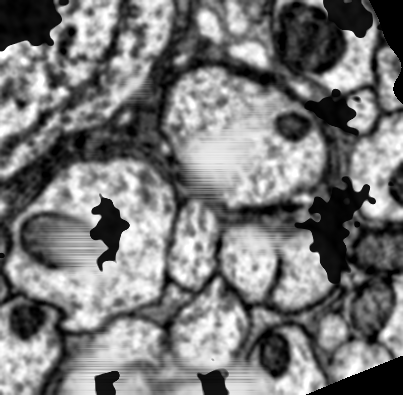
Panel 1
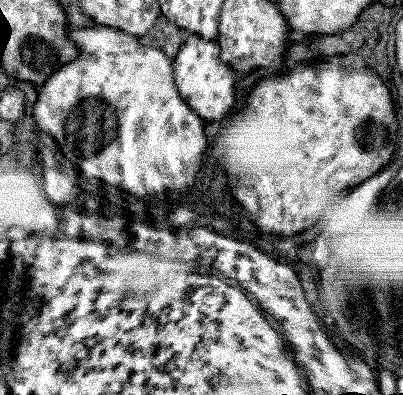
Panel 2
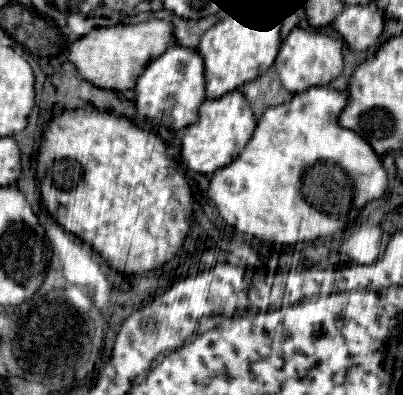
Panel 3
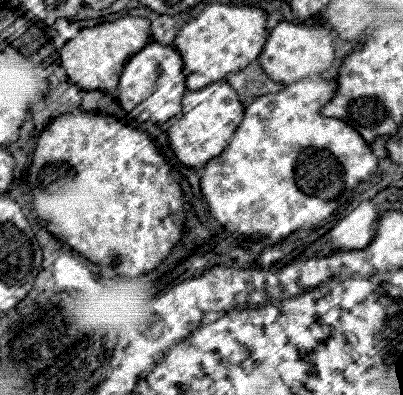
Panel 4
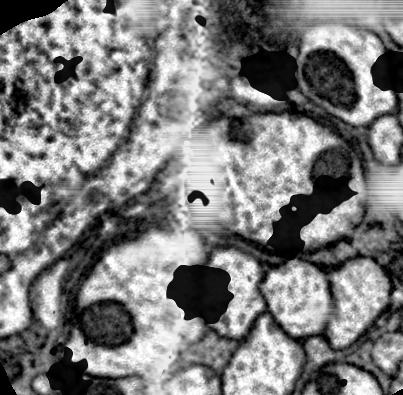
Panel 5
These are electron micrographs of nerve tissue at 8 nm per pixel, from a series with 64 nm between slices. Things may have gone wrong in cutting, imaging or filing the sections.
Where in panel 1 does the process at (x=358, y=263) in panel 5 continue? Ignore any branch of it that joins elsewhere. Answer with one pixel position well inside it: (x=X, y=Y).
(x=310, y=265)

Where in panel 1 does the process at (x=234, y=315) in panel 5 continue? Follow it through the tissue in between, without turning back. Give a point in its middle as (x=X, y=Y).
(x=192, y=254)

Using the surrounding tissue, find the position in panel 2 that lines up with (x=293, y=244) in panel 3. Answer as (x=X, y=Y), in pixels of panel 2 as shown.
(x=129, y=189)

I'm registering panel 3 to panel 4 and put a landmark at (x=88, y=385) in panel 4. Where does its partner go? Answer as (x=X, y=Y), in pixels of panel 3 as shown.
(x=89, y=379)

